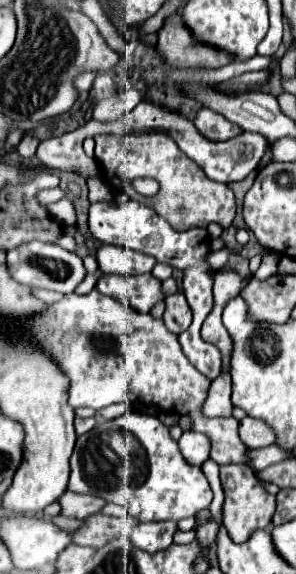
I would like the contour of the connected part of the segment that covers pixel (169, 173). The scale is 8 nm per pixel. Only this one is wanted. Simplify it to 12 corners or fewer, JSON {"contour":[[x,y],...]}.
{"contour":[[168,133],[96,135],[106,177],[160,183],[144,199],[176,231],[236,213],[234,193]]}

